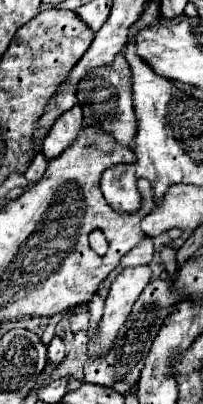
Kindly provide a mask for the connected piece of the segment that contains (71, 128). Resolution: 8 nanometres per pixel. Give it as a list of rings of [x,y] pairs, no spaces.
[[[76,104],[74,108],[64,112],[62,118],[58,118],[58,122],[54,122],[42,146],[42,154],[48,160],[60,156],[74,142],[80,128],[82,128],[82,108]]]

